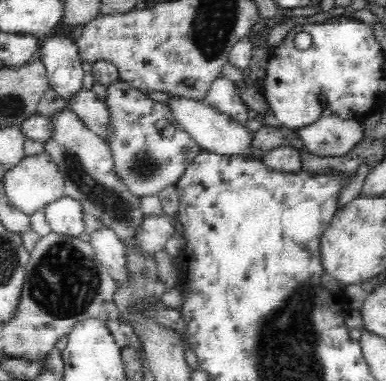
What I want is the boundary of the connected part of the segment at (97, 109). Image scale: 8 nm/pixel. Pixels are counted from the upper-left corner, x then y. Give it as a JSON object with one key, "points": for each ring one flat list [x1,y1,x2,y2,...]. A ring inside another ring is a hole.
{"points":[[82,85,82,89,77,91,75,97,68,101,67,108,76,113,85,125,93,133,96,133,103,141,109,135,109,112,107,107,99,99,99,97]]}

